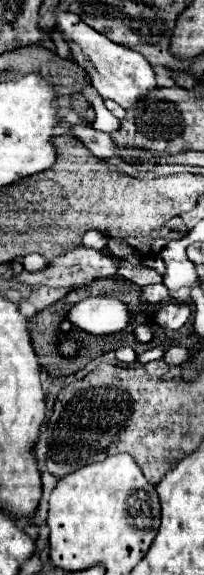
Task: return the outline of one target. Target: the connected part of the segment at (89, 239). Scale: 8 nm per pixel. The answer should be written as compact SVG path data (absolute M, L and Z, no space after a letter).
M88 231L88 233L84 235L84 239L82 239L82 245L92 247L92 249L104 249L106 243L108 243L108 237L104 237L104 235L98 233L98 231Z

